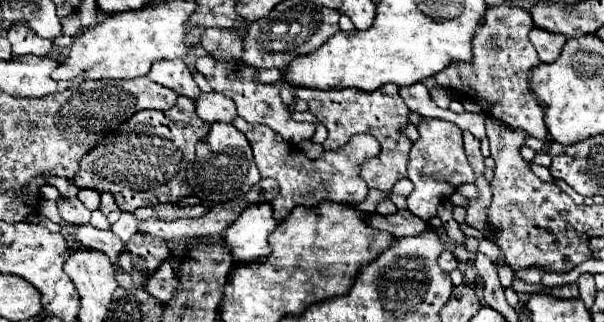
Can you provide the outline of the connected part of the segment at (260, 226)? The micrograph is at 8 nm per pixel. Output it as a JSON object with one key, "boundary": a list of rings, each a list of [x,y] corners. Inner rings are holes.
{"boundary":[[[253,203],[243,215],[225,231],[223,243],[239,263],[265,259],[269,255],[269,233],[277,227],[269,203]]]}

